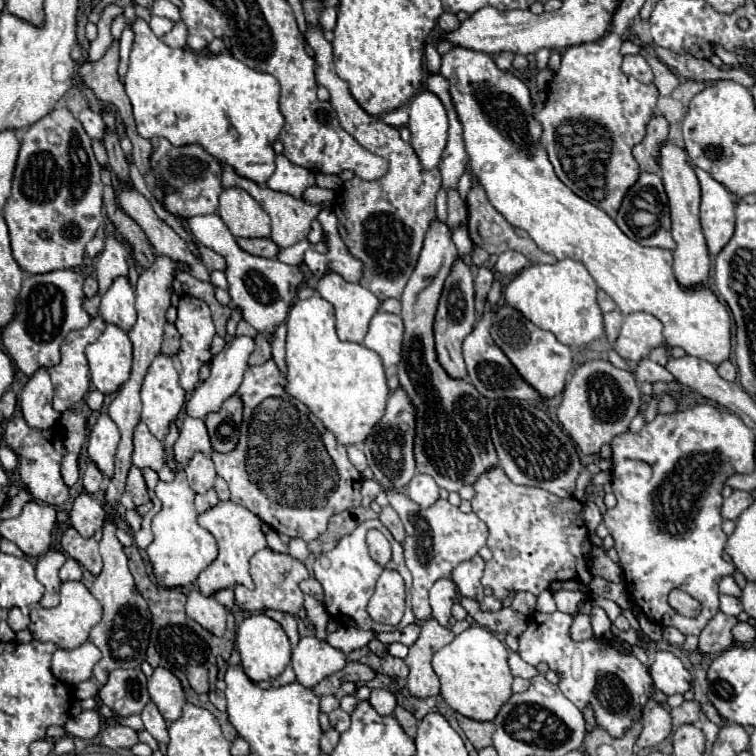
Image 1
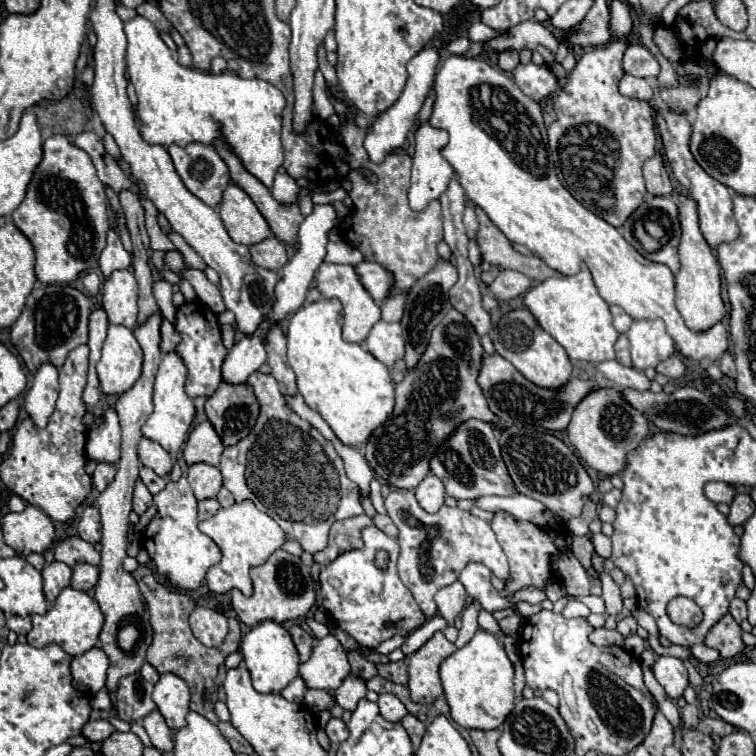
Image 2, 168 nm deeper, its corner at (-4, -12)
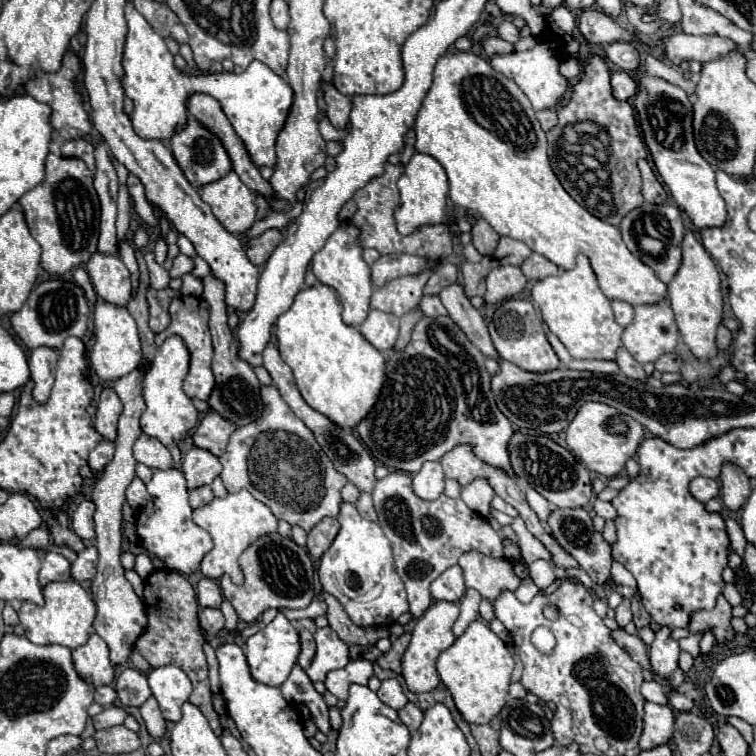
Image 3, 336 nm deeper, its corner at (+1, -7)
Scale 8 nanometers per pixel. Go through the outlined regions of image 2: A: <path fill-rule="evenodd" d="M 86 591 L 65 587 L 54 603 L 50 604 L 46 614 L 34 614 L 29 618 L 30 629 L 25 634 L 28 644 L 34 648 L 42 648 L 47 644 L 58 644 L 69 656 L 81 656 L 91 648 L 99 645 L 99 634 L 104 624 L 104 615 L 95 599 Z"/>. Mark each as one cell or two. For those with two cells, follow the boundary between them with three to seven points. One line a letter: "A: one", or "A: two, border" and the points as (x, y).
A: one

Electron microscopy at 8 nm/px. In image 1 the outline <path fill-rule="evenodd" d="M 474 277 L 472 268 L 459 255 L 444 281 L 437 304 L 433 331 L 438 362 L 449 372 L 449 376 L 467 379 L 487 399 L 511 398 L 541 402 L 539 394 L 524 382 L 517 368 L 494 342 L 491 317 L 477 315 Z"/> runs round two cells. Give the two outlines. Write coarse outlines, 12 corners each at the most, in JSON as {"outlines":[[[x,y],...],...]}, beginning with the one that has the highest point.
{"outlines":[[[459,255],[433,331],[438,362],[467,379],[461,347],[479,317],[472,268]],[[478,317],[461,349],[467,381],[487,399],[541,402]]]}

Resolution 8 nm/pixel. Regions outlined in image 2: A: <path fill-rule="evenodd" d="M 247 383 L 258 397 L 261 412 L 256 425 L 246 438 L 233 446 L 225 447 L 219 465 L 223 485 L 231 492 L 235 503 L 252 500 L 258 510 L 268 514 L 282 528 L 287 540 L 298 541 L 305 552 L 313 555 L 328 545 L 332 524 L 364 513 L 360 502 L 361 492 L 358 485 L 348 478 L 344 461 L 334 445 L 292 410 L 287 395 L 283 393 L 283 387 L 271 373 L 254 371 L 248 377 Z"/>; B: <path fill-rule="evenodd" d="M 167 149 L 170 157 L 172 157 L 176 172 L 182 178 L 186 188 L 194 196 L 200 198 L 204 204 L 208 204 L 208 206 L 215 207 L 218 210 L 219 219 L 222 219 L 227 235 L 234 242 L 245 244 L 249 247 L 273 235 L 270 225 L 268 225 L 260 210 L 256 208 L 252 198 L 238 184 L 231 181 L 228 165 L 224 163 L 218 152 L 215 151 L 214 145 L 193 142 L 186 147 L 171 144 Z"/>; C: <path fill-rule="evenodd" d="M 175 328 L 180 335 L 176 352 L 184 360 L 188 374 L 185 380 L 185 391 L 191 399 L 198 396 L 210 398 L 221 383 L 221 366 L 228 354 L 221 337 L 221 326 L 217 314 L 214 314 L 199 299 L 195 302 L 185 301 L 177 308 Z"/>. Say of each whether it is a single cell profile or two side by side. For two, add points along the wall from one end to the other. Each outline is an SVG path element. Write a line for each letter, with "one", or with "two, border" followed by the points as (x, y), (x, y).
A: one
B: two, border (231, 181), (223, 190), (221, 200), (216, 207)
C: one

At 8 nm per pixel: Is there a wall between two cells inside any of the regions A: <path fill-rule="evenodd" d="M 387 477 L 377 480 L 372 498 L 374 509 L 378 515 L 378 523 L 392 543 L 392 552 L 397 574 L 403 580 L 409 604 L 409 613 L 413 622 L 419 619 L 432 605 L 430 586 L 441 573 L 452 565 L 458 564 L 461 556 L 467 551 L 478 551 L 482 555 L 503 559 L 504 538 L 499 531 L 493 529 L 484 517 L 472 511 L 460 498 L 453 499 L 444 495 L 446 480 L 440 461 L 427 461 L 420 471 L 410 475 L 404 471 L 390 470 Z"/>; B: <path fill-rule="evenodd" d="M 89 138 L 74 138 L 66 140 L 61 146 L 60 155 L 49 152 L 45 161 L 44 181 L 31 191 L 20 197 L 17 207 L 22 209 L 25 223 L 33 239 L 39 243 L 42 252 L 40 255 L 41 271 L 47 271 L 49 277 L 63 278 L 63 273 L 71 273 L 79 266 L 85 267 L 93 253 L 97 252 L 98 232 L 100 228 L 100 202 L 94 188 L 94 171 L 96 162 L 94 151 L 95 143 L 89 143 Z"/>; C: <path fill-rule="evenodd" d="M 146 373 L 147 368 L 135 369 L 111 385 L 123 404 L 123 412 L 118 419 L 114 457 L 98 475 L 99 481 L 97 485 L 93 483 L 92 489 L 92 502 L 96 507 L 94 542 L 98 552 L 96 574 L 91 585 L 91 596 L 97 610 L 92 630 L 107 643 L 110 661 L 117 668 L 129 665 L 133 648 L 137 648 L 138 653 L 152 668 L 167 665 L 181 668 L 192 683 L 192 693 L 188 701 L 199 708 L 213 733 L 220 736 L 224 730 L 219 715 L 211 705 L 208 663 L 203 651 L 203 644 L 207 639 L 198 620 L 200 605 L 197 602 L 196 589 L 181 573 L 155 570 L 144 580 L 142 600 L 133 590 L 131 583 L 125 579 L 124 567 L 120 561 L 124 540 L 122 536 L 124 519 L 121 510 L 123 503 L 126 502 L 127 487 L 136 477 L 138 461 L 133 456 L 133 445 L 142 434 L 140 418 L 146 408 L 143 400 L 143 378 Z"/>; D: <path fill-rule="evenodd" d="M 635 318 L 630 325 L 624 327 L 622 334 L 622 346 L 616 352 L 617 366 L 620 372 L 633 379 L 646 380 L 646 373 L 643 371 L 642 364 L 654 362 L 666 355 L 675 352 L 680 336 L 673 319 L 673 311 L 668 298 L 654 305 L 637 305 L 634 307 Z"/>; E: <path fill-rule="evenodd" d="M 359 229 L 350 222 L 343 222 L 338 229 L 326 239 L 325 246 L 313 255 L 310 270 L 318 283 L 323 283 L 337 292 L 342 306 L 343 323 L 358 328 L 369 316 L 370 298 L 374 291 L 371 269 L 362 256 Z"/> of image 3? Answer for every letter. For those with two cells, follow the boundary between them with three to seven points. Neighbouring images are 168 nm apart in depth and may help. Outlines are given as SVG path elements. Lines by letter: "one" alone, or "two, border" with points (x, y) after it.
A: two, border (411, 475), (412, 490), (420, 498), (433, 500), (443, 494)
B: two, border (60, 155), (78, 157), (93, 172)
C: two, border (143, 599), (146, 622), (142, 633), (134, 642), (135, 647)
D: two, border (622, 346), (632, 355), (641, 364)
E: one

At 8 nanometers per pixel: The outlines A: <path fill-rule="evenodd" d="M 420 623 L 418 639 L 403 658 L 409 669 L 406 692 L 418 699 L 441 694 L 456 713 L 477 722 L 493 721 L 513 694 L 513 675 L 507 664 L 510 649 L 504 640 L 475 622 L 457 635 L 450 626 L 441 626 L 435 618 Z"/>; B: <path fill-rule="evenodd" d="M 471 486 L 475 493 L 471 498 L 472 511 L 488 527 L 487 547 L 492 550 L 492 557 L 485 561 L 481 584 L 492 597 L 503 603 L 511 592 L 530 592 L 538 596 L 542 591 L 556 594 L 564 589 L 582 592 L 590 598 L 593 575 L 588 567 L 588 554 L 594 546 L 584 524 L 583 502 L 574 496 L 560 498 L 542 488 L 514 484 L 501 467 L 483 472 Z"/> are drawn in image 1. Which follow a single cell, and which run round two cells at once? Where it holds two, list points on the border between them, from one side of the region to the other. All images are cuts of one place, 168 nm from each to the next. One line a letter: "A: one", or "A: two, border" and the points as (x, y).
A: two, border (455, 635), (433, 655), (430, 661), (431, 668), (438, 679), (441, 693)
B: one

